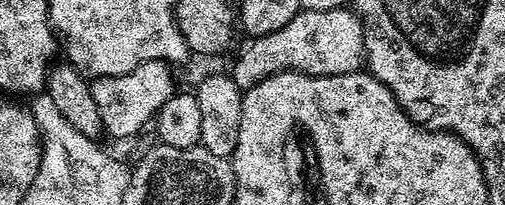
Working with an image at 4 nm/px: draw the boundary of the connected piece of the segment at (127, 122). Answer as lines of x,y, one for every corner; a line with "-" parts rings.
148,61
128,74
93,80
91,91
105,134
126,139
136,134
147,122
149,124
169,96
175,92
171,71
173,70
167,63

